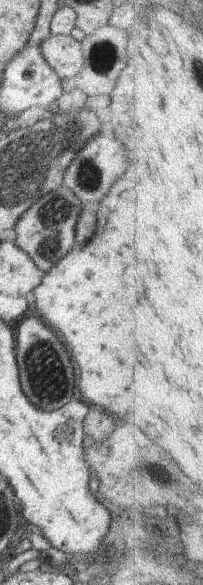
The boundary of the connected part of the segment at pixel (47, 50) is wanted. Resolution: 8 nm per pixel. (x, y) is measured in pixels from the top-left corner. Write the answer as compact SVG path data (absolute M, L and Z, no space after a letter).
M50 35L41 42L39 51L60 79L72 78L83 68L80 46L70 35Z

